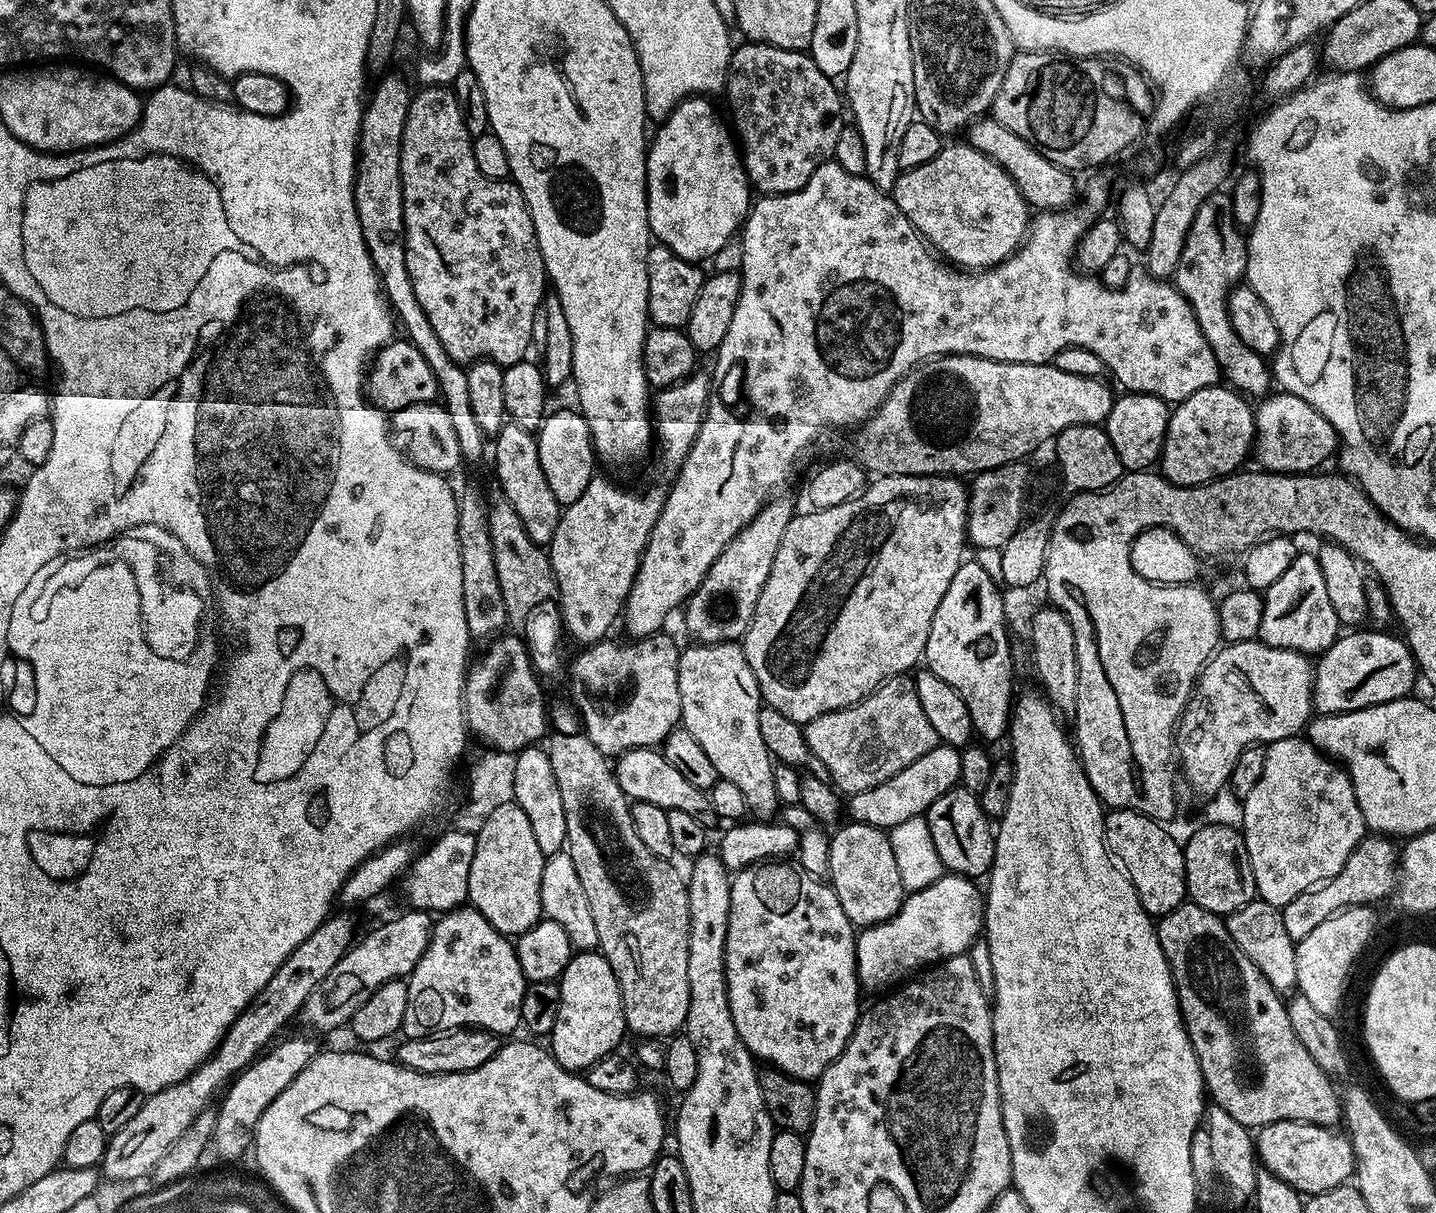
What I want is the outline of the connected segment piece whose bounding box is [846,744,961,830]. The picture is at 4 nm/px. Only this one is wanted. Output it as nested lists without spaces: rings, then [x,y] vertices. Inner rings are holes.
[[[937,744],[934,750],[922,755],[906,769],[900,770],[886,782],[870,790],[853,793],[846,802],[848,818],[857,824],[868,824],[875,828],[890,830],[910,818],[925,815],[931,806],[944,793],[957,787],[961,776],[961,751],[948,745]]]

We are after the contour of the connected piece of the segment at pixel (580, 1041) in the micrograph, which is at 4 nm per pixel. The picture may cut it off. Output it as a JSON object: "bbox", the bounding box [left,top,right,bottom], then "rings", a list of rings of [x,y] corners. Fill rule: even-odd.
{"bbox":[550,950,626,1073],"rings":[[[580,950],[573,955],[564,967],[564,973],[558,981],[560,988],[560,1005],[557,1021],[554,1022],[550,1035],[550,1051],[553,1058],[570,1072],[583,1073],[591,1064],[597,1064],[603,1056],[617,1051],[621,1046],[620,1039],[626,1036],[624,1026],[624,1007],[622,994],[618,990],[618,978],[614,978],[614,970],[610,970],[610,962],[606,962],[599,950]]]}

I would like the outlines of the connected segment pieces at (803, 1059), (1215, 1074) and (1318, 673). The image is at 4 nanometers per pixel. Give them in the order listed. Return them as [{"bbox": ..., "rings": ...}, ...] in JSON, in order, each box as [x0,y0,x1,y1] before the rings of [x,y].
[{"bbox":[726,862,862,1081],"rings":[[[757,862],[741,868],[731,877],[730,890],[730,922],[726,930],[726,990],[730,1002],[730,1018],[734,1018],[734,1030],[738,1030],[738,1038],[748,1047],[757,1061],[782,1070],[799,1080],[819,1081],[820,1075],[828,1069],[842,1054],[842,1050],[850,1042],[856,1023],[860,1021],[862,1003],[860,995],[859,974],[856,972],[856,937],[857,929],[846,918],[846,910],[842,910],[842,902],[838,902],[838,894],[831,883],[808,875],[799,867],[784,864],[788,862]]]},{"bbox":[1156,902,1342,1130],"rings":[[[1185,902],[1179,904],[1170,914],[1159,917],[1156,933],[1158,934],[1158,942],[1162,946],[1162,954],[1166,954],[1168,964],[1172,967],[1172,981],[1176,983],[1176,996],[1180,999],[1180,1013],[1184,1015],[1184,1025],[1196,1051],[1196,1057],[1204,1075],[1204,1086],[1211,1103],[1217,1108],[1226,1110],[1226,1114],[1230,1114],[1230,1118],[1234,1118],[1234,1122],[1238,1122],[1243,1128],[1249,1130],[1259,1130],[1264,1125],[1273,1124],[1279,1120],[1321,1124],[1323,1128],[1339,1125],[1342,1120],[1342,1100],[1338,1095],[1338,1088],[1336,1092],[1335,1086],[1332,1085],[1335,1084],[1333,1077],[1322,1071],[1318,1062],[1314,1062],[1314,1058],[1310,1058],[1310,1054],[1306,1054],[1306,1046],[1302,1046],[1302,1042],[1298,1042],[1298,1038],[1290,1026],[1288,1010],[1281,993],[1275,992],[1270,986],[1270,982],[1266,982],[1266,978],[1258,970],[1258,966],[1254,966],[1254,962],[1250,962],[1250,958],[1246,958],[1246,954],[1242,954],[1242,950],[1238,950],[1238,946],[1230,938],[1227,923],[1221,917],[1215,916],[1210,910],[1202,910],[1202,906]]]},{"bbox":[1312,630,1418,716],"rings":[[[1348,630],[1336,637],[1336,641],[1326,649],[1325,652],[1319,653],[1318,659],[1314,664],[1314,671],[1312,674],[1312,706],[1313,709],[1321,716],[1333,716],[1339,712],[1353,712],[1354,710],[1362,710],[1369,708],[1375,704],[1385,704],[1391,700],[1402,700],[1409,695],[1408,692],[1415,686],[1418,681],[1418,669],[1416,667],[1416,660],[1412,657],[1412,651],[1408,649],[1407,643],[1399,635],[1391,636],[1388,632],[1360,632],[1364,630]]]}]

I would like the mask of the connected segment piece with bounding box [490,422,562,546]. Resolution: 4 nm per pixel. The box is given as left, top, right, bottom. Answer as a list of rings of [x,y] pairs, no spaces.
[[[505,422],[502,430],[494,437],[490,456],[496,459],[496,480],[499,491],[503,493],[510,506],[514,508],[522,520],[526,534],[534,543],[547,546],[552,543],[554,530],[558,530],[562,505],[554,498],[550,485],[546,483],[546,474],[542,474],[542,462],[538,462],[538,446],[533,433],[527,432],[522,426]]]

